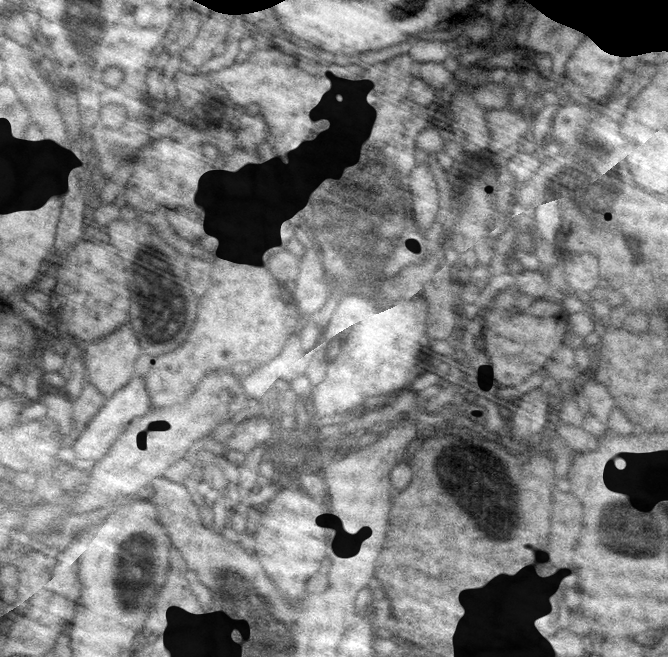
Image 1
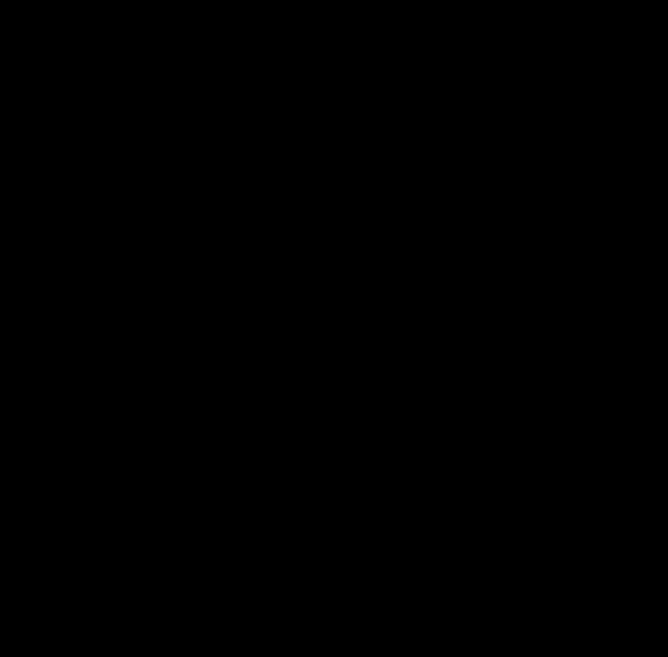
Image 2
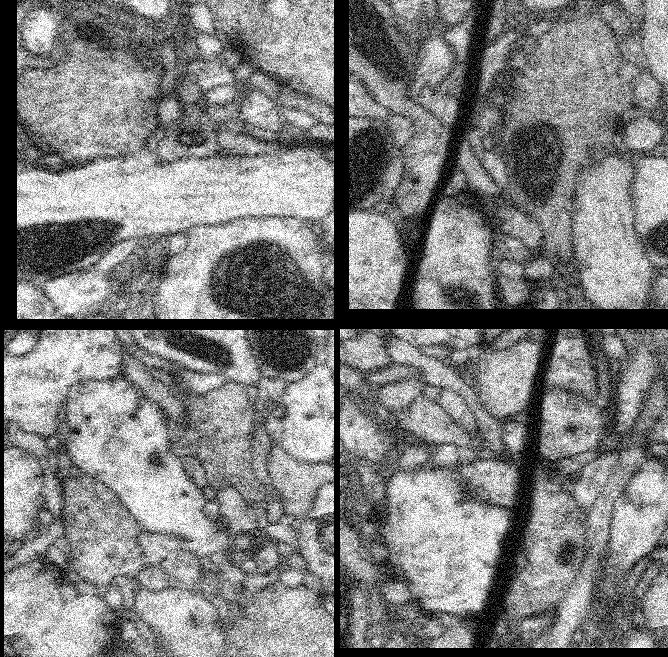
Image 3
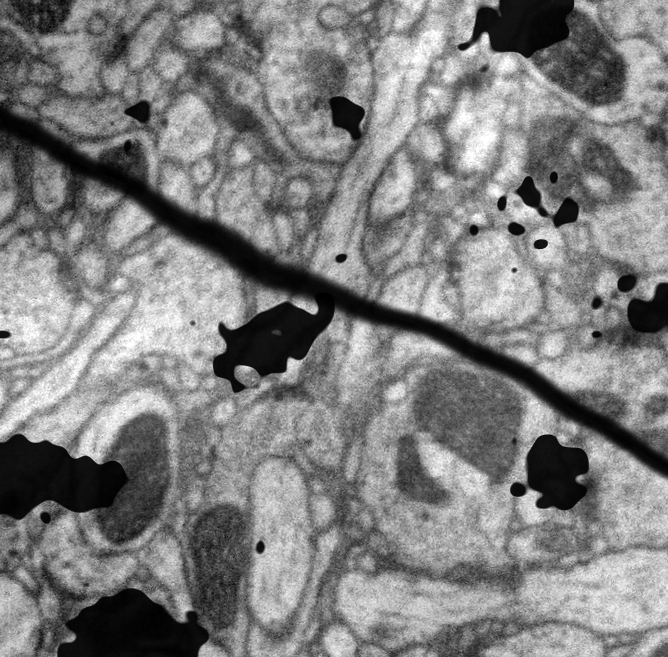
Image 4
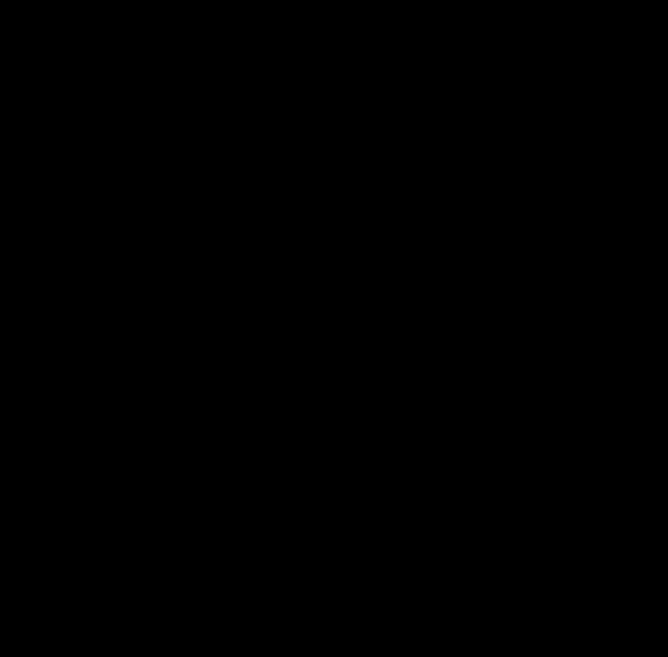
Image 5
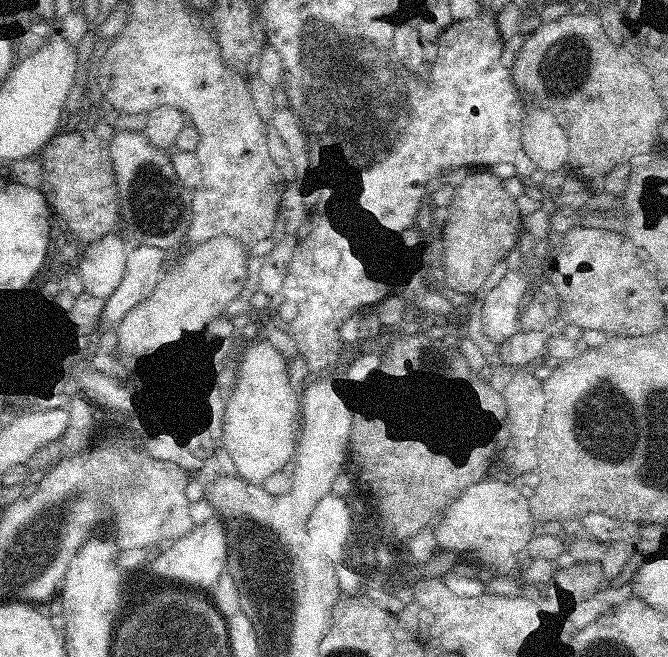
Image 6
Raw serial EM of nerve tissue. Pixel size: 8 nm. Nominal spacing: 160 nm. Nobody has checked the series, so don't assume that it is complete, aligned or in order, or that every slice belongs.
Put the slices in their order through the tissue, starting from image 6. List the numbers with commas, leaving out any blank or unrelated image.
6, 1, 4, 3

